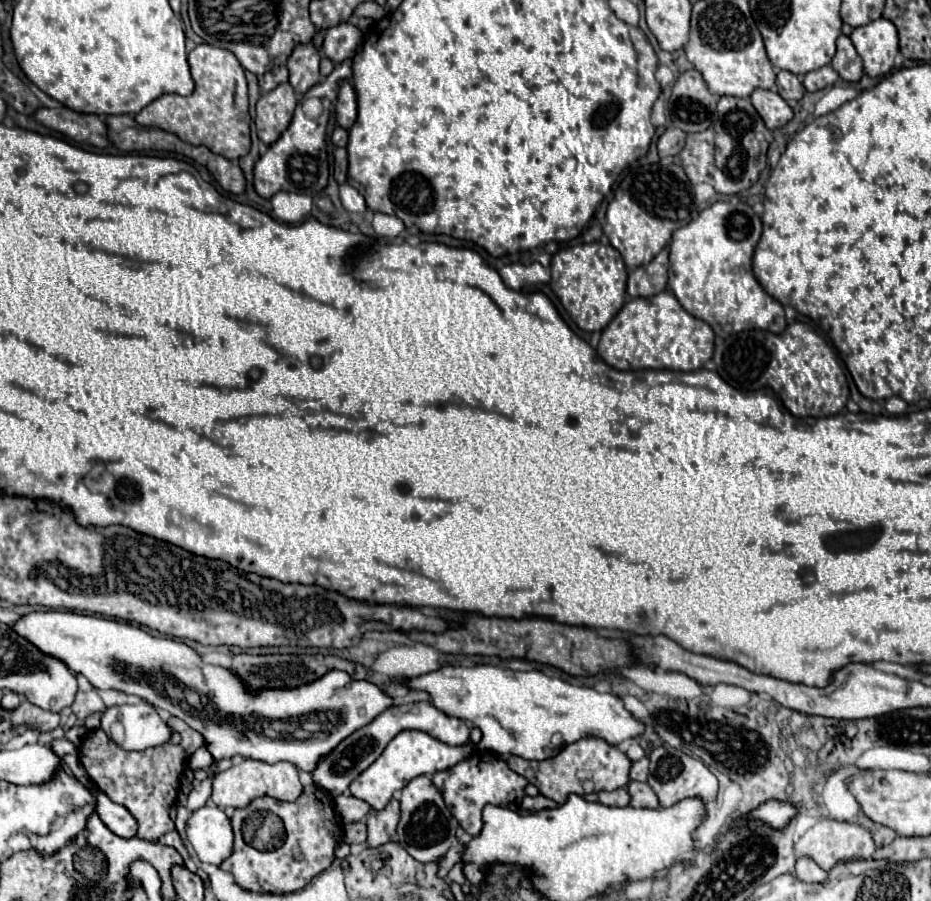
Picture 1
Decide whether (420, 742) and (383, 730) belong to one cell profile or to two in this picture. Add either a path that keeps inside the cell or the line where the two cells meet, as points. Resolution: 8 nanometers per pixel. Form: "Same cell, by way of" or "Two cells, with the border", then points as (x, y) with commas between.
Two cells, with the border (348, 791), (353, 779), (361, 775), (383, 753), (389, 741), (401, 731), (424, 731), (431, 735), (431, 737), (447, 743), (447, 745), (457, 746)

